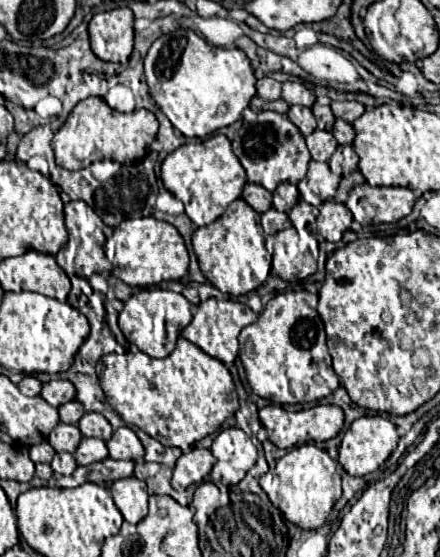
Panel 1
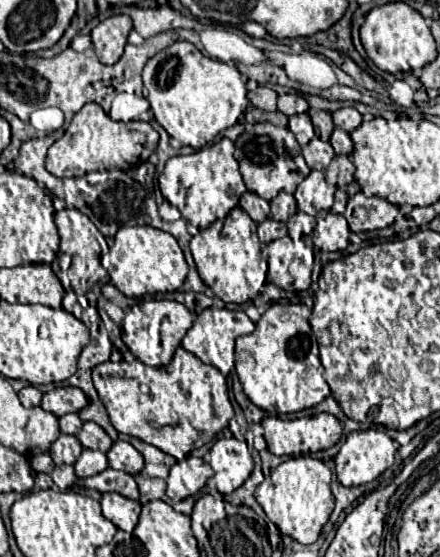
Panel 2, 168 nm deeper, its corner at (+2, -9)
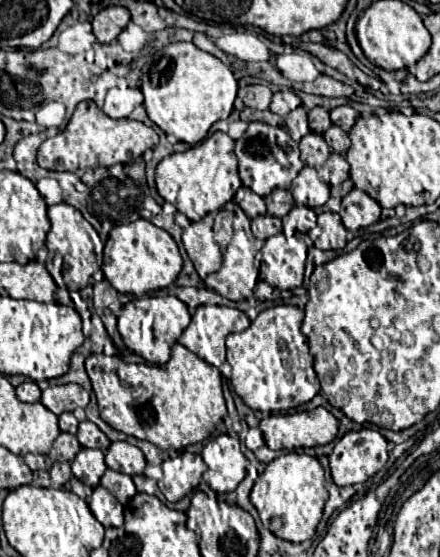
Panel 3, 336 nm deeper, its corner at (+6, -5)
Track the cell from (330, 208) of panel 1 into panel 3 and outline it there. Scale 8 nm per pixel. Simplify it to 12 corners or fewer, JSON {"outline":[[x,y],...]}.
{"outline":[[337,213],[317,217],[309,237],[317,249],[341,251],[347,229]]}

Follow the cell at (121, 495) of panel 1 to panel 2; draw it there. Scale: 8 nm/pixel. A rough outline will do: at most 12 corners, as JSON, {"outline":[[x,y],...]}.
{"outline":[[105,493],[103,515],[121,531],[133,531],[141,503],[119,493]]}

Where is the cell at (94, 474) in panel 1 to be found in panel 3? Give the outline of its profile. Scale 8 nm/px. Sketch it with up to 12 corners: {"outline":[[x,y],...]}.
{"outline":[[105,471],[101,485],[123,505],[137,493],[133,479]]}

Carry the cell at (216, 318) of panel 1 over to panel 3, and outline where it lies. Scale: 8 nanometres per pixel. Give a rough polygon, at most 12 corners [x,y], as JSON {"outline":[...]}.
{"outline":[[197,307],[179,343],[225,363],[225,337],[245,331],[235,307]]}

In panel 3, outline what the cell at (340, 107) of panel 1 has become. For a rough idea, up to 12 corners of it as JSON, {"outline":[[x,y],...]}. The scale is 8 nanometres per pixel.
{"outline":[[349,105],[331,111],[333,125],[349,131],[359,113]]}

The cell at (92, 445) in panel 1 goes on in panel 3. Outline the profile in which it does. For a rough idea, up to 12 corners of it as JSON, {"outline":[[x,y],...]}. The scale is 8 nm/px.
{"outline":[[81,449],[71,469],[81,483],[97,487],[107,469],[99,449]]}

